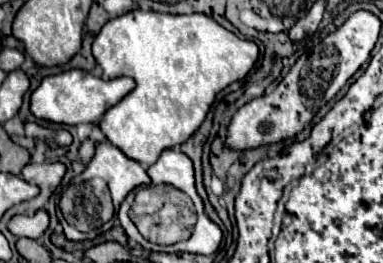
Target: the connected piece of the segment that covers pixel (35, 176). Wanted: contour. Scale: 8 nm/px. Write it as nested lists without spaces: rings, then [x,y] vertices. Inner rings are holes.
[[[59,161],[25,165],[25,169],[21,171],[21,177],[27,183],[35,183],[41,189],[41,193],[27,203],[27,215],[33,215],[37,209],[41,209],[47,203],[51,193],[59,187],[65,171],[67,171],[67,167],[63,163],[59,163]]]

